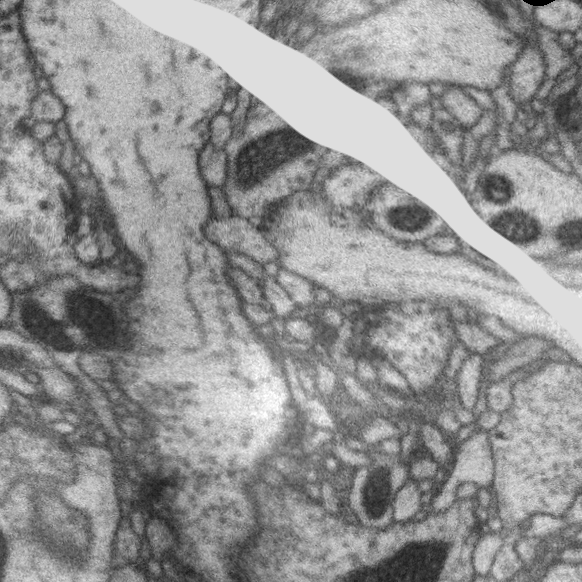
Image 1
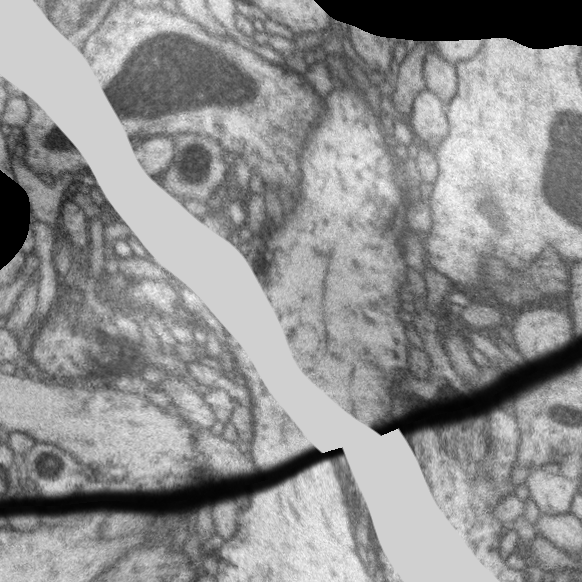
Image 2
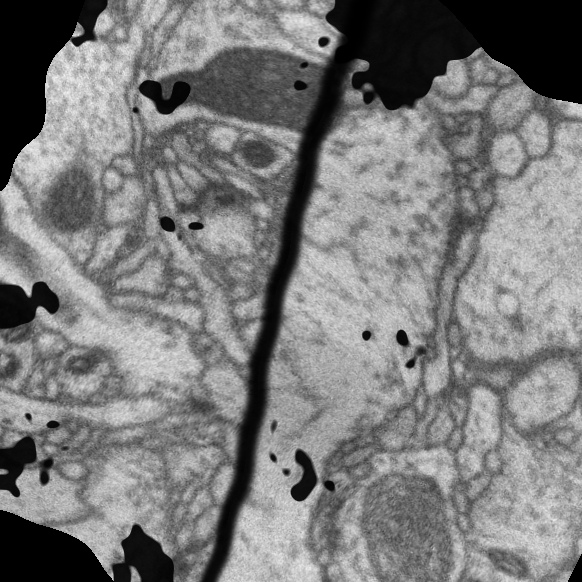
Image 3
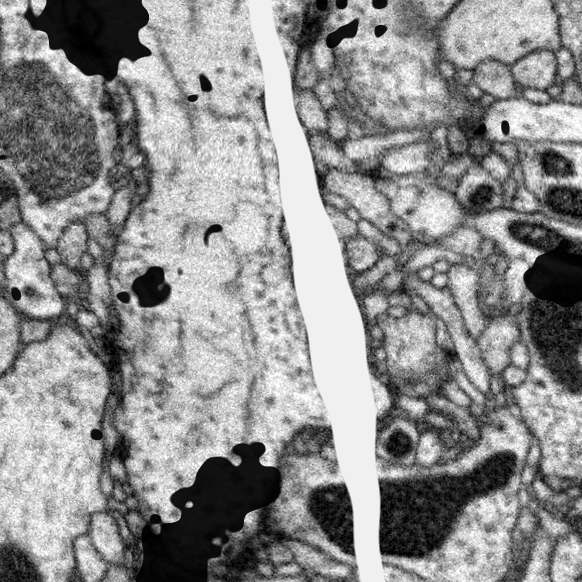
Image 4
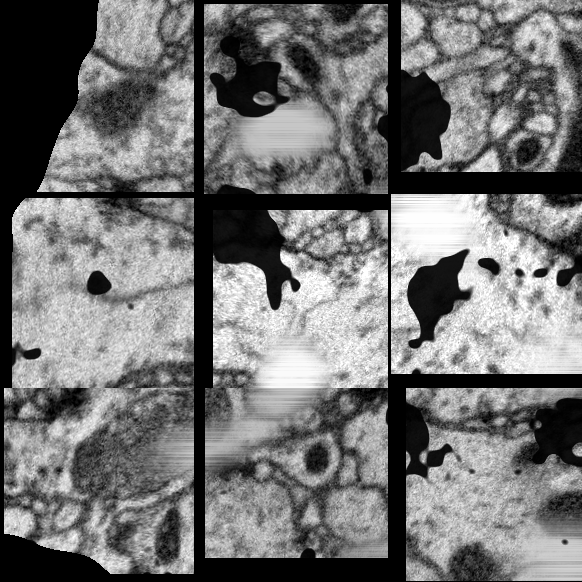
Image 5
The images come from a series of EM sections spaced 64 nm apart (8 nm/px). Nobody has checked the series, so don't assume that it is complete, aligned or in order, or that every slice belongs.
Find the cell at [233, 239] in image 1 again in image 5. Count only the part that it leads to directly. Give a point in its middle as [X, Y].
[303, 215]

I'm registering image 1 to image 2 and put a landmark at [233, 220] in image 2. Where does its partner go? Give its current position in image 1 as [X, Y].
[336, 459]

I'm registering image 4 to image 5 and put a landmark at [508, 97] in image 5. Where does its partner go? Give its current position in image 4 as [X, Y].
[449, 414]

